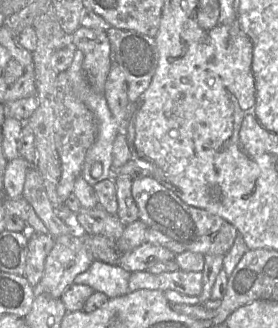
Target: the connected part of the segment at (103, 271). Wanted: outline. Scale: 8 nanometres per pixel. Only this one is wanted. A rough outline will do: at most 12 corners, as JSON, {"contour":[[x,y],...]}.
{"contour":[[94,260],[73,283],[115,298],[129,292],[131,272]]}

